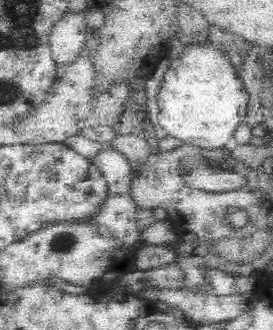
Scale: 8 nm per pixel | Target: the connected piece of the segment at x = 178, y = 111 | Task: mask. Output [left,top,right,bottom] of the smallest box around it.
[157,40,252,147]

